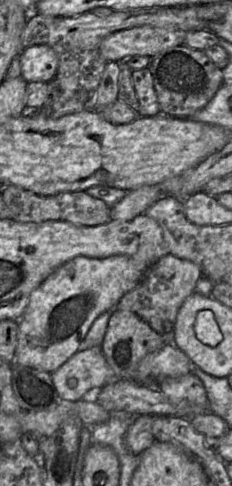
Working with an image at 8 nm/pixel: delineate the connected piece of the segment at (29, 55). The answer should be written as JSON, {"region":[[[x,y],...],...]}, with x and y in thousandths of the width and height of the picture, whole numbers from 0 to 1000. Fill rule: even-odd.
{"region":[[[147,93],[82,113],[91,158],[112,169],[216,169],[250,144],[250,115],[203,93]]]}

